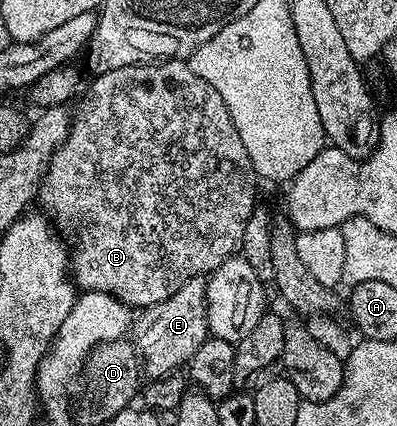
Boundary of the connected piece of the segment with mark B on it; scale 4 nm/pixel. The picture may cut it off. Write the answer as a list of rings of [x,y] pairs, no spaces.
[[[182,59],[140,62],[98,73],[94,79],[83,105],[79,108],[79,113],[77,111],[74,113],[67,141],[55,151],[49,162],[47,173],[39,184],[37,204],[44,208],[40,209],[60,233],[75,232],[75,250],[73,246],[69,256],[69,272],[76,289],[83,292],[104,292],[115,296],[132,310],[152,308],[157,302],[165,302],[165,298],[177,294],[177,290],[181,290],[185,282],[198,276],[206,277],[214,272],[217,266],[225,263],[230,256],[240,251],[245,226],[257,207],[255,168],[245,150],[245,142],[241,142],[241,134],[237,134],[237,126],[233,126],[233,118],[221,94],[217,94],[217,90],[213,90],[213,86],[209,86],[205,78],[197,78],[190,63]]]

